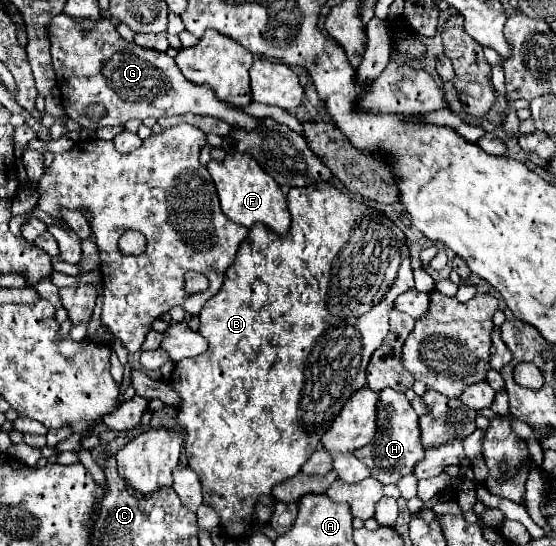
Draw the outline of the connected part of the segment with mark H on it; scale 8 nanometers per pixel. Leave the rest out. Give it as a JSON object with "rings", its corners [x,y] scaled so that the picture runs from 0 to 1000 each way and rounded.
{"rings":[[[707,712],[682,716],[678,797],[664,815],[642,822],[638,833],[667,859],[671,874],[682,877],[689,888],[714,888],[721,874],[743,866],[743,855],[750,852],[750,844],[764,837],[764,819],[757,808],[754,764],[746,764],[746,753],[739,749],[736,731],[725,720]]]}

